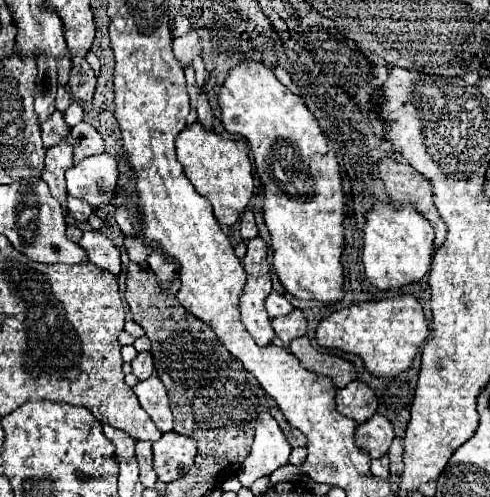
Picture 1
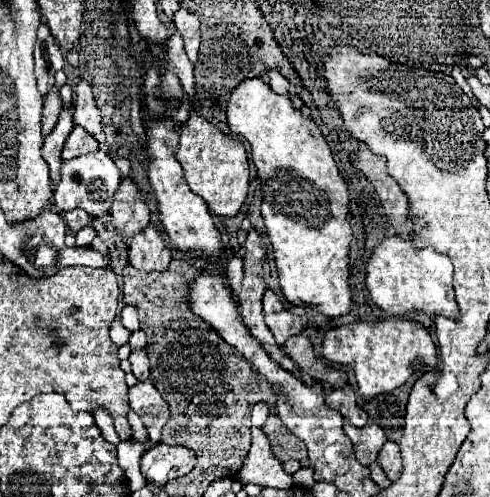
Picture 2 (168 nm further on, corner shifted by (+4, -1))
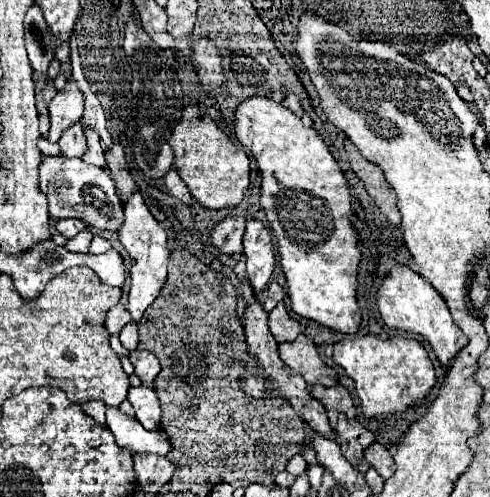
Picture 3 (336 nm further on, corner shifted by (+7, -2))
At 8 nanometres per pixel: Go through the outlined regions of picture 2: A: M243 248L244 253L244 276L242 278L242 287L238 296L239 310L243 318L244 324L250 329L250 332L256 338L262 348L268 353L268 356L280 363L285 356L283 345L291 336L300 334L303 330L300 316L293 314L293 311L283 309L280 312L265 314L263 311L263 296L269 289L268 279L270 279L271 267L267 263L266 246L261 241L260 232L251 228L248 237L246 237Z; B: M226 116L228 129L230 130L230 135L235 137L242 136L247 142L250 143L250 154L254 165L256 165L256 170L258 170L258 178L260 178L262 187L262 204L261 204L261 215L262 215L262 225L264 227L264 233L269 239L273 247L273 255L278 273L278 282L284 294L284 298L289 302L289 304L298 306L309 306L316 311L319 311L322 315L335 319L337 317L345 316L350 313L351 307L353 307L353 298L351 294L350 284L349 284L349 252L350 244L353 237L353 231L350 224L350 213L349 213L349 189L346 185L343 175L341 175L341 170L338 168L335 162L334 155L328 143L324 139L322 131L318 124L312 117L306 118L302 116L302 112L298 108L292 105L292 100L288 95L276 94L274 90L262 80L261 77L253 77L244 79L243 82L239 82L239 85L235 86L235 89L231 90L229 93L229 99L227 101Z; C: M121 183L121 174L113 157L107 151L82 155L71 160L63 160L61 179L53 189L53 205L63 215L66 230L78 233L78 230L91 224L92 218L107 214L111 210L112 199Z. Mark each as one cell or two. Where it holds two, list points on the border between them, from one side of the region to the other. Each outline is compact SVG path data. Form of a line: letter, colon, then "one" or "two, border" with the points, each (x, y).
A: two, border (265, 314), (265, 325), (275, 342), (282, 347)
B: one
C: two, border (62, 214), (68, 209), (80, 208), (91, 218)

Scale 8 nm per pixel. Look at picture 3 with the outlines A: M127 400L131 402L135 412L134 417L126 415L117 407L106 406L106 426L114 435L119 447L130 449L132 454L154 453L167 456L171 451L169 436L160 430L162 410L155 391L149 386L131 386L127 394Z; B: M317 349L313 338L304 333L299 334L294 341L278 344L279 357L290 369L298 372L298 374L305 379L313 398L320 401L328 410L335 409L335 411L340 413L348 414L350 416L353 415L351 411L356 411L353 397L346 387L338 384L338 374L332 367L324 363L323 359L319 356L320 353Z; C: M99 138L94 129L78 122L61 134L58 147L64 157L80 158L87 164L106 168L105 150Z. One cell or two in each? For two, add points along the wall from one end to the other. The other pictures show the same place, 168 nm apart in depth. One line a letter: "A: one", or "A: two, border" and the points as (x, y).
A: two, border (134, 416), (144, 428), (159, 430)
B: two, border (337, 384), (325, 386), (316, 383), (309, 387)
C: two, border (84, 126), (86, 148), (81, 157)

